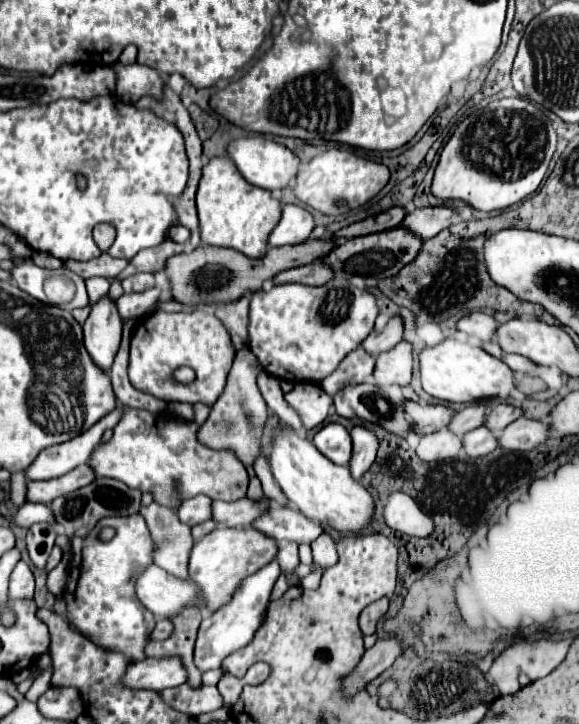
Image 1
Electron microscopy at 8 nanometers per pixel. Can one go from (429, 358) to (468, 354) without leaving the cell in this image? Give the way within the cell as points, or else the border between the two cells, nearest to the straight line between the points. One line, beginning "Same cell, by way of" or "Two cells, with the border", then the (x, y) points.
Same cell, by way of (446, 364)

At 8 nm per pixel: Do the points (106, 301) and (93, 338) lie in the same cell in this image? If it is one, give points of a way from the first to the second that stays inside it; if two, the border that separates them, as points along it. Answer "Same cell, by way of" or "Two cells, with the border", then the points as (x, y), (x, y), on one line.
Same cell, by way of (102, 323)

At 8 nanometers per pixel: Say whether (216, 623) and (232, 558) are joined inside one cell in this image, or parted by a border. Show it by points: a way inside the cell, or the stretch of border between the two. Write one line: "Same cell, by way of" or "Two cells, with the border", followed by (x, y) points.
Two cells, with the border (208, 614), (212, 614), (220, 609), (220, 607), (227, 605), (232, 600), (234, 593), (240, 588), (242, 581), (245, 581), (250, 575), (258, 571)

